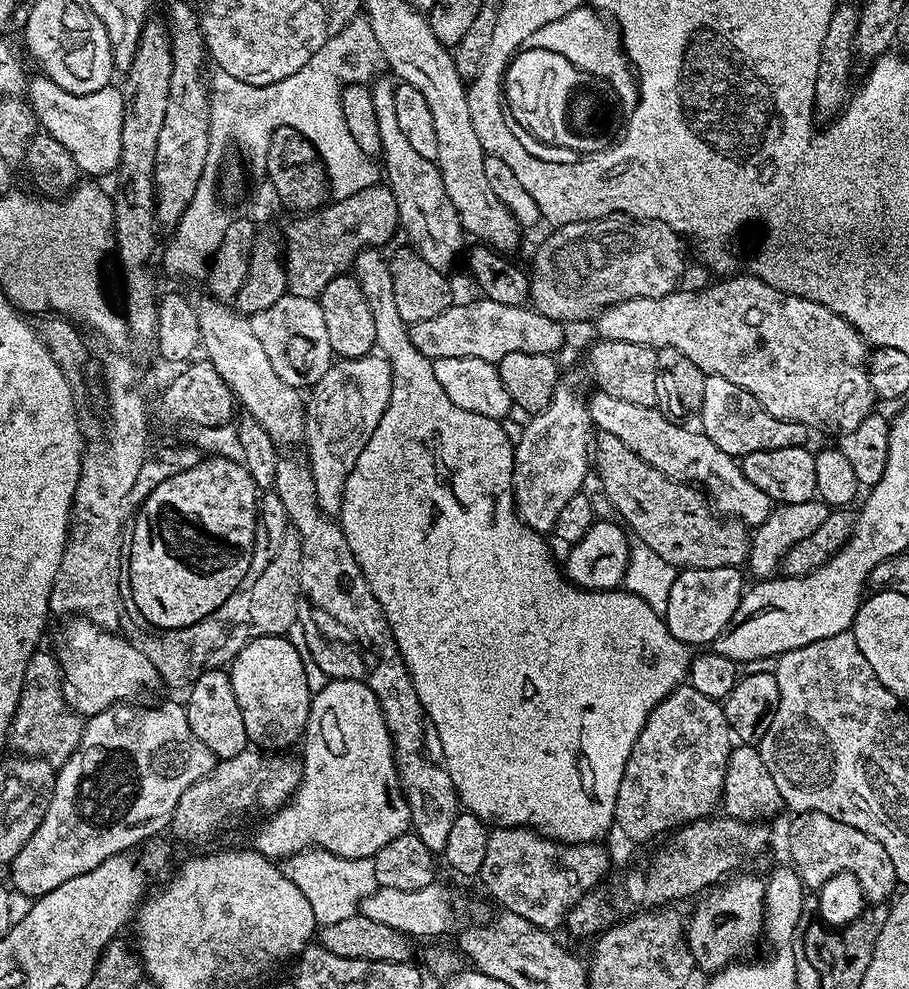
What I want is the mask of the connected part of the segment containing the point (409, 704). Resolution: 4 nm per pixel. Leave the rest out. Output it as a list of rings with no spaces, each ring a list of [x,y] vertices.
[[[288,454],[281,455],[278,462],[278,474],[276,475],[275,489],[278,498],[282,498],[282,506],[286,506],[286,514],[288,515],[288,522],[291,527],[295,528],[300,536],[302,542],[302,574],[300,575],[300,594],[305,601],[308,600],[317,608],[318,611],[324,612],[324,628],[305,627],[305,646],[307,648],[307,655],[310,660],[317,664],[319,669],[324,670],[325,674],[334,680],[353,680],[354,682],[362,682],[362,686],[368,686],[374,698],[378,698],[378,706],[384,715],[386,726],[392,735],[392,750],[396,753],[396,769],[400,775],[400,785],[404,788],[404,797],[408,803],[410,810],[410,818],[412,823],[410,825],[411,831],[415,832],[418,838],[422,838],[422,842],[426,842],[428,849],[433,854],[443,854],[446,850],[446,841],[449,840],[449,831],[453,828],[453,823],[457,815],[462,811],[460,799],[456,797],[454,786],[450,782],[450,774],[439,763],[436,764],[430,757],[424,756],[424,728],[426,732],[426,717],[424,714],[424,707],[422,702],[418,702],[418,690],[414,690],[414,682],[410,678],[410,674],[406,670],[406,662],[402,658],[402,654],[398,650],[398,642],[394,642],[394,634],[390,630],[390,626],[386,622],[386,614],[382,614],[382,606],[378,606],[378,598],[374,598],[374,590],[370,590],[370,582],[366,582],[366,578],[362,574],[362,570],[358,566],[358,562],[354,558],[354,554],[350,550],[350,542],[346,542],[344,531],[340,529],[339,523],[333,517],[326,515],[326,513],[316,505],[316,495],[314,494],[314,474],[310,470],[307,459],[303,455],[288,456]]]

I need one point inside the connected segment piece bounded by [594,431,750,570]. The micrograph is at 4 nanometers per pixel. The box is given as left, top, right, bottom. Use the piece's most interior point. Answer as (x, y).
(677, 521)

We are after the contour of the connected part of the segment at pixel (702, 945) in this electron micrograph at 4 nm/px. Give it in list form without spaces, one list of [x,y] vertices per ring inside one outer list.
[[[742,874],[733,875],[727,882],[721,883],[715,890],[700,898],[705,900],[697,899],[692,920],[690,916],[687,921],[688,949],[692,951],[694,962],[701,973],[719,972],[721,968],[743,957],[743,952],[754,947],[756,939],[759,941],[765,931],[765,881],[754,876],[740,875]]]

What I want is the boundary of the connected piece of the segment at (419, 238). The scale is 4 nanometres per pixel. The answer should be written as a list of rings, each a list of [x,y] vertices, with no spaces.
[[[391,75],[372,80],[370,84],[374,98],[374,110],[378,112],[378,138],[382,138],[382,172],[388,175],[387,187],[394,194],[394,202],[398,202],[400,228],[408,235],[407,243],[434,270],[442,273],[456,260],[456,255],[465,247],[466,233],[460,224],[458,210],[454,210],[454,202],[446,194],[446,186],[442,182],[442,174],[435,160],[422,158],[410,141],[402,135],[398,126],[398,117],[394,107],[394,90],[396,84]]]

